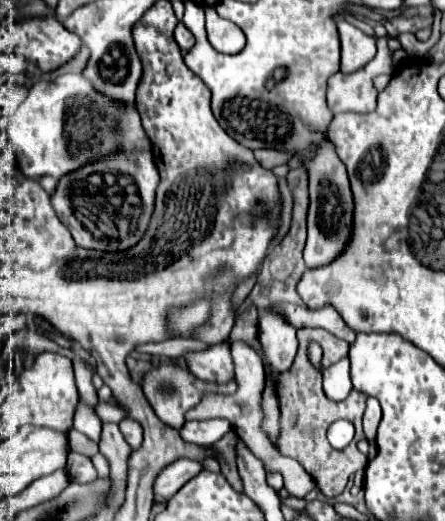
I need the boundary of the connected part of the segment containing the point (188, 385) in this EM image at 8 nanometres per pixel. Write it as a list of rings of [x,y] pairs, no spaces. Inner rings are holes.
[[[159,357],[159,365],[157,365],[151,373],[147,373],[147,377],[145,377],[145,381],[143,381],[143,393],[145,393],[147,401],[151,403],[153,411],[157,413],[157,417],[159,417],[163,423],[171,425],[173,429],[181,429],[181,427],[183,427],[183,417],[185,417],[185,413],[187,413],[191,407],[195,407],[195,405],[199,403],[199,399],[201,399],[201,395],[203,395],[205,391],[231,395],[235,389],[237,389],[237,383],[235,383],[235,381],[233,381],[233,383],[227,383],[227,385],[215,385],[215,383],[199,381],[195,375],[191,375],[191,373],[185,371],[185,369],[175,367],[175,365],[173,365],[169,359],[165,359],[165,357]],[[163,381],[171,381],[171,385],[175,385],[175,389],[171,389],[171,393],[163,393],[163,389],[159,389],[159,385],[163,385]]]

